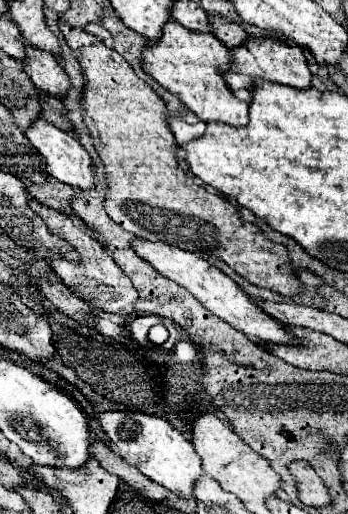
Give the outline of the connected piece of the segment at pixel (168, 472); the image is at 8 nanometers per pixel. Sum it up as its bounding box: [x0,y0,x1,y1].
[100,411,204,497]

